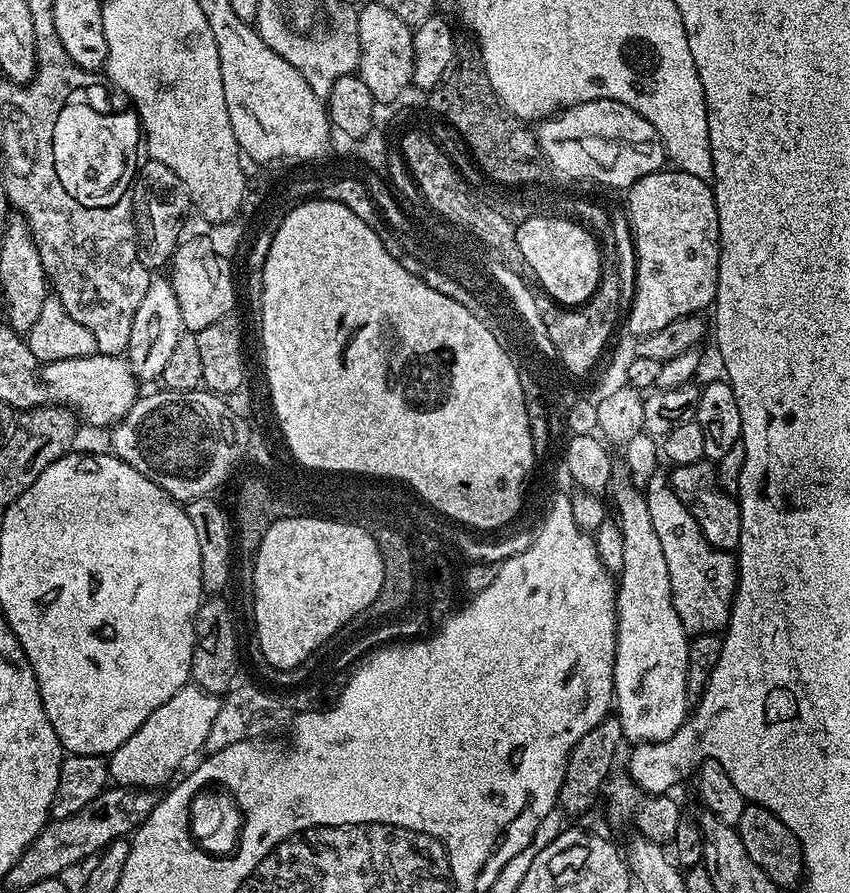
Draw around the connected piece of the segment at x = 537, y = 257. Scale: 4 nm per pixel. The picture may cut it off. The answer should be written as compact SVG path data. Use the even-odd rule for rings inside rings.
M534 218L532 224L524 224L517 242L529 273L536 275L539 287L549 300L575 306L584 304L594 294L600 281L602 257L597 237L589 229L564 224L563 218Z

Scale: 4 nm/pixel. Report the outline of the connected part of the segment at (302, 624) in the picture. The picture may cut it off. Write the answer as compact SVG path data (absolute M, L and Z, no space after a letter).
M321 515L282 517L266 530L256 552L252 570L252 616L256 619L254 640L261 644L261 652L270 666L280 669L296 667L296 660L304 652L312 652L336 624L344 624L352 612L366 610L368 600L380 588L382 554L367 528L346 520L329 519Z

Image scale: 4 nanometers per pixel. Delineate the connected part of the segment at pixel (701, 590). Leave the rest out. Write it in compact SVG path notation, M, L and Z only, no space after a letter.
M656 471L643 494L670 570L674 610L678 610L685 632L692 636L705 636L707 632L719 633L727 629L732 600L736 597L737 557L706 542L698 522L694 522L690 510L686 510L678 494L674 494L669 477L663 471Z

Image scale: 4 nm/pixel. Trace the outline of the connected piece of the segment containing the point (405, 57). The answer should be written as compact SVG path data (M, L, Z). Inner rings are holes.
M374 2L358 12L358 38L360 39L360 67L358 74L370 94L386 100L390 104L399 101L405 95L404 87L412 84L412 45L413 29L402 18L397 18L391 10L386 10Z

